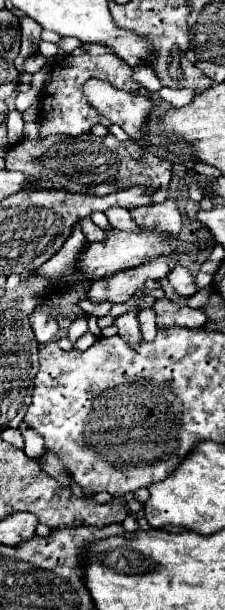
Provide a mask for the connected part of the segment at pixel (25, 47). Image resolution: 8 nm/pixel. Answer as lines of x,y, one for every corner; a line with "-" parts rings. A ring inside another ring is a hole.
22,18
20,20
20,26
22,26
22,48
20,48
20,54
16,58
16,68
18,72
22,74
22,62
32,56
34,52
38,52
38,44
40,44
40,32
42,28
32,20
32,18

